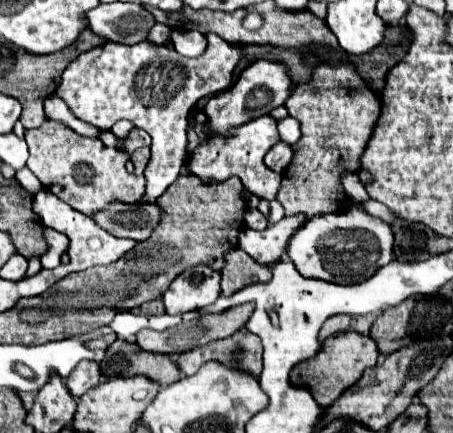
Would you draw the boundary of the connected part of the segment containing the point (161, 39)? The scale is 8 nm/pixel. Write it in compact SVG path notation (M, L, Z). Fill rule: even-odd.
M153 25L147 33L147 41L155 43L155 45L165 45L169 41L169 33L171 33L171 29L167 29L167 25Z

